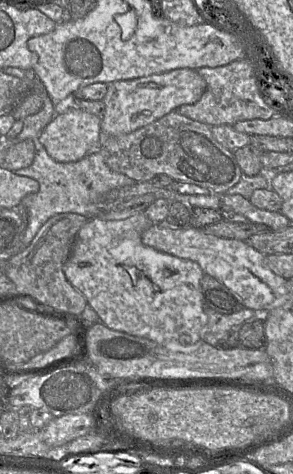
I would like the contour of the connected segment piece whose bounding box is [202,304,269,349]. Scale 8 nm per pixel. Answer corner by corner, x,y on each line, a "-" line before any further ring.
205,304
208,323
202,329
202,340
221,349
232,349
240,346
239,333
241,326
253,317
265,323
269,310
253,310
244,307
232,314
221,314

